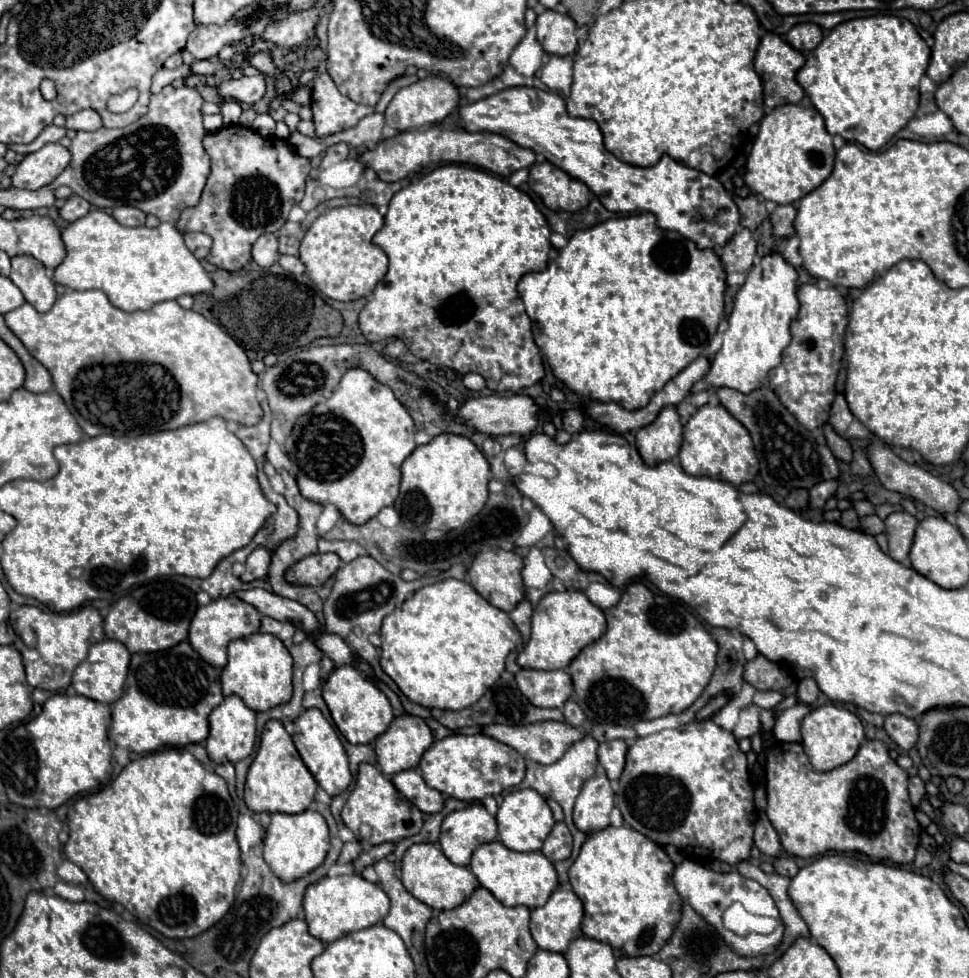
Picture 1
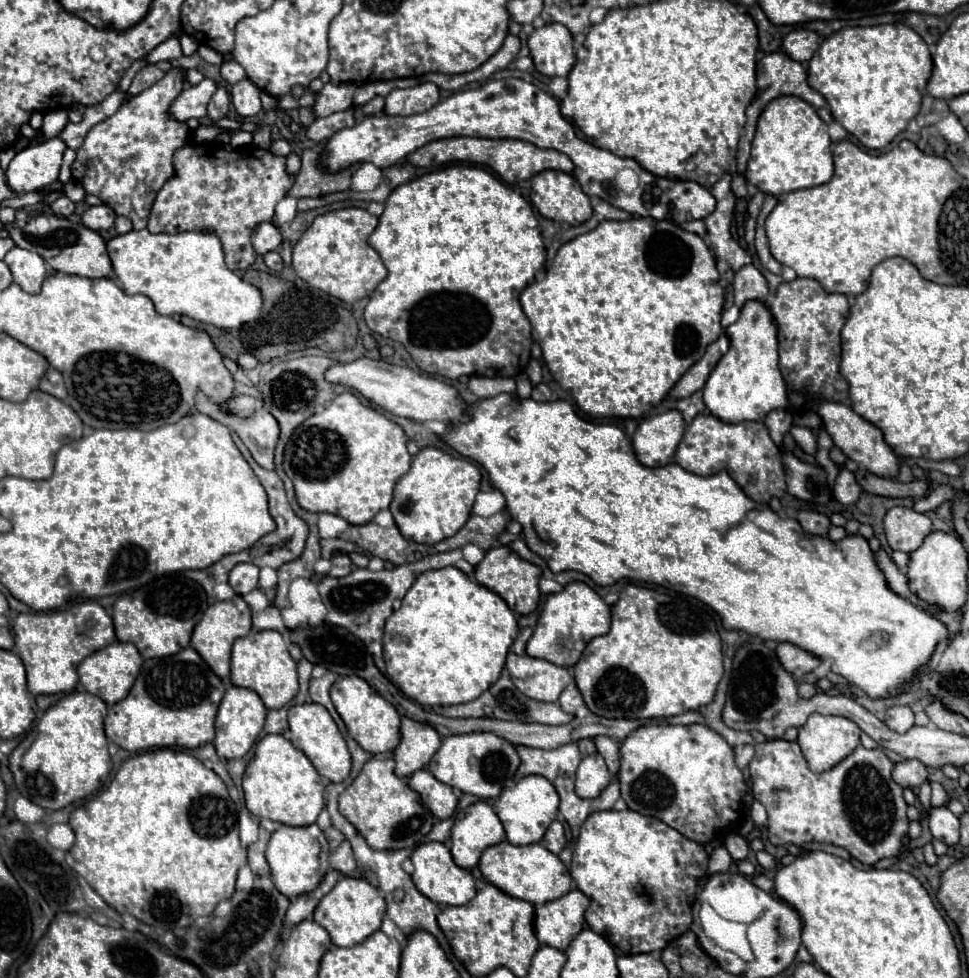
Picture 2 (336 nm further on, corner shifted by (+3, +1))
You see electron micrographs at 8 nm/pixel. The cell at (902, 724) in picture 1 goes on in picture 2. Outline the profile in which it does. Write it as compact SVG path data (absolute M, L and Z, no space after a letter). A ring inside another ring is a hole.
M891 707L887 709L887 717L885 717L885 725L897 733L905 733L909 731L915 723L913 723L913 711L911 707Z

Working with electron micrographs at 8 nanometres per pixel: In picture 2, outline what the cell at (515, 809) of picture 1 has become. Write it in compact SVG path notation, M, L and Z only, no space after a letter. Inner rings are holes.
M527 775L521 781L517 781L513 787L503 789L503 793L497 797L495 813L505 827L505 835L509 843L531 845L543 839L547 827L553 823L557 815L557 807L559 807L559 795L555 787L541 775Z

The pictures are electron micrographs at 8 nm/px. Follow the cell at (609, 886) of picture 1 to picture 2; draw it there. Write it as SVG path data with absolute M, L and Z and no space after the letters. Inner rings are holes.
M611 809L587 817L569 873L577 889L591 899L585 911L589 927L605 937L619 955L635 955L661 951L691 927L691 903L707 861L703 845L689 841L663 821L631 809Z

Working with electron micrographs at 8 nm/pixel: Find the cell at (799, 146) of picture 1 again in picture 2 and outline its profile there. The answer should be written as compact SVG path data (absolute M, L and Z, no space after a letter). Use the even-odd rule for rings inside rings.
M801 97L773 99L757 121L755 139L751 143L751 159L747 163L745 179L759 191L769 195L783 195L797 189L817 187L833 177L833 155L827 123L819 119L815 109Z

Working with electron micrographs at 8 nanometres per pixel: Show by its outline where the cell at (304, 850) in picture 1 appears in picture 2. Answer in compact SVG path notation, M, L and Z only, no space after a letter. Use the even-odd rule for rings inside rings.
M281 825L277 831L271 833L271 839L267 843L267 863L271 867L271 877L273 883L281 893L287 897L297 897L305 891L313 891L323 875L329 869L329 843L325 839L325 833L313 825L305 827L291 827L291 825Z

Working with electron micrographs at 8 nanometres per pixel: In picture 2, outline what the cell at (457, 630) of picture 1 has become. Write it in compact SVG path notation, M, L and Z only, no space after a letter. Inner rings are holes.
M457 567L425 571L411 585L403 603L385 621L383 659L389 679L421 705L457 705L477 699L493 685L519 633L505 601L471 581Z

